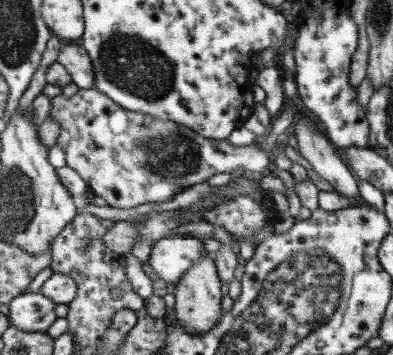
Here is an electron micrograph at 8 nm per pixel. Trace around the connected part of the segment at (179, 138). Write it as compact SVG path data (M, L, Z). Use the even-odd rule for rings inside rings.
M96 88L80 89L72 97L56 96L51 99L50 106L49 115L61 127L57 145L66 155L66 164L78 170L86 180L89 191L103 198L111 207L135 208L149 202L167 202L197 184L206 183L211 176L221 172L229 173L240 168L261 176L272 168L272 155L265 154L261 145L255 142L233 146L227 140L208 139L187 125L123 108L107 93Z

